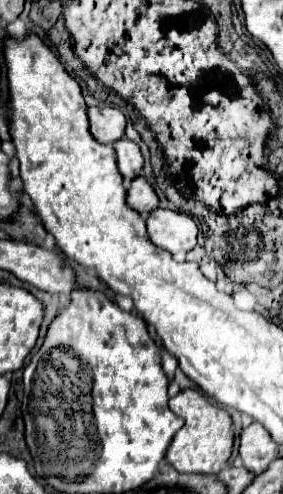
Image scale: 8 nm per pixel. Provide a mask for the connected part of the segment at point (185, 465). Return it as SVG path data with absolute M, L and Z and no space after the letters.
M192 388L182 390L174 398L170 398L170 410L184 418L184 426L176 432L166 452L166 460L178 472L204 472L204 474L220 472L234 450L234 428L230 414L224 408L210 404L210 400L202 392Z

